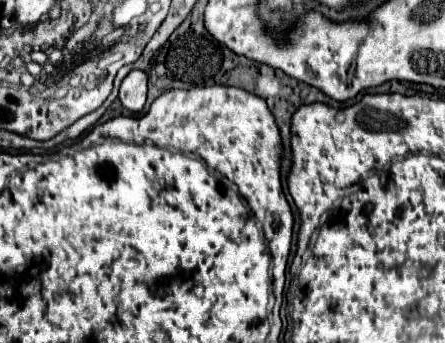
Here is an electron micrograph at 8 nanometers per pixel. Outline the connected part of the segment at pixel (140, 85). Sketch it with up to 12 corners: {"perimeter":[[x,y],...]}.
{"perimeter":[[132,70],[120,86],[120,102],[140,112],[146,102],[146,74]]}

